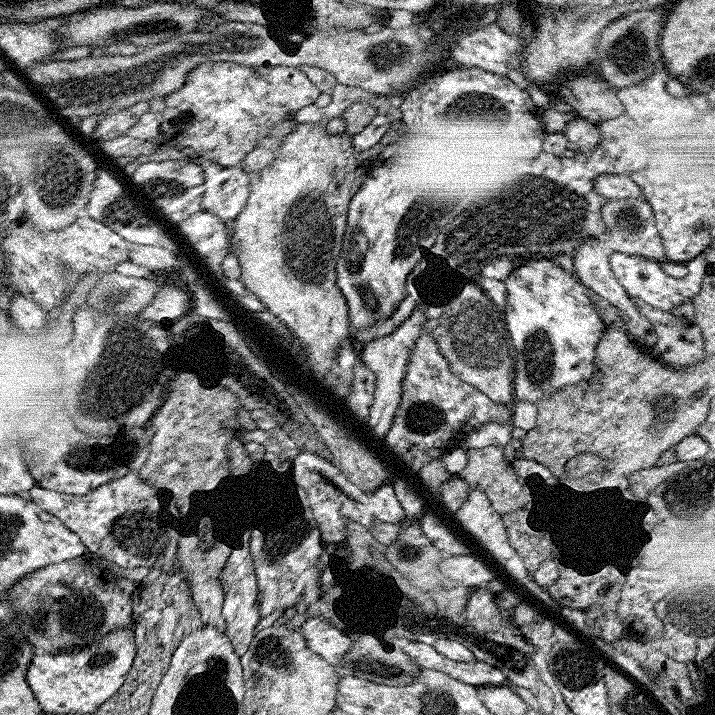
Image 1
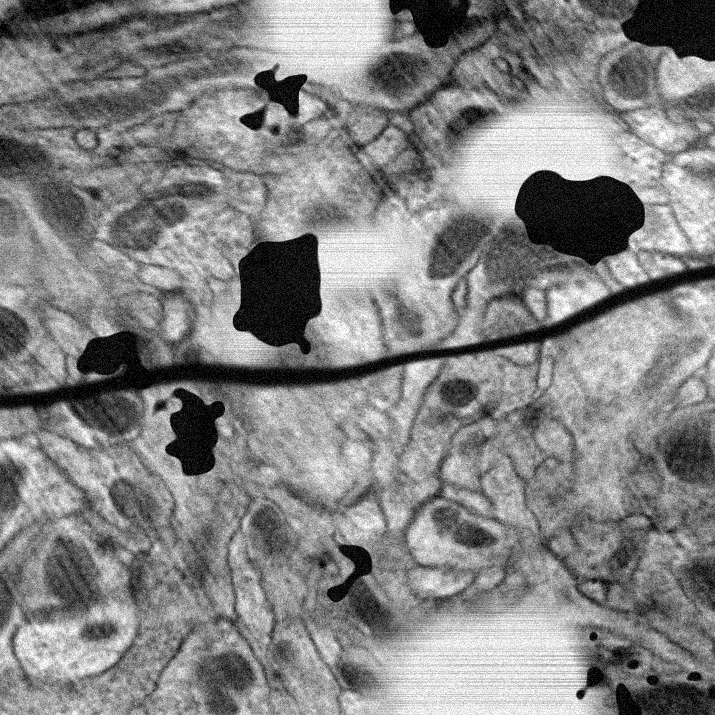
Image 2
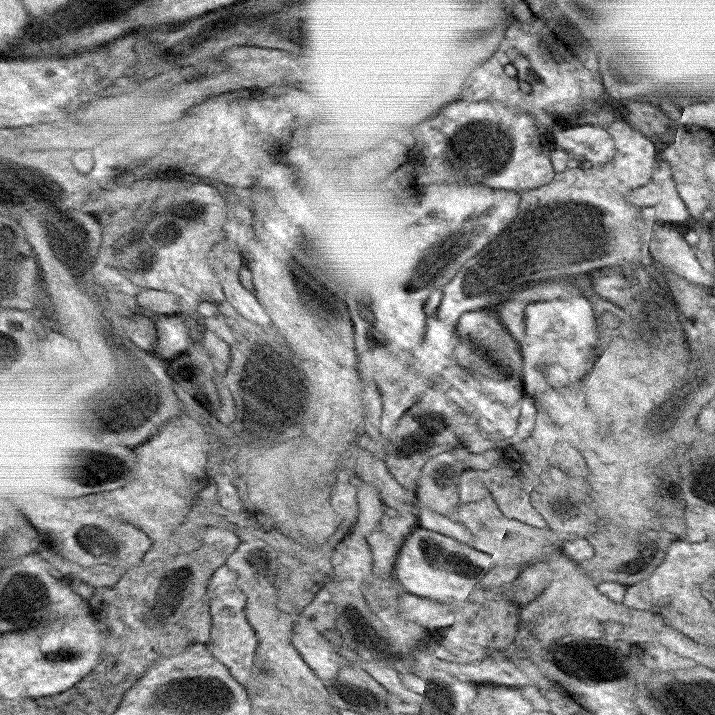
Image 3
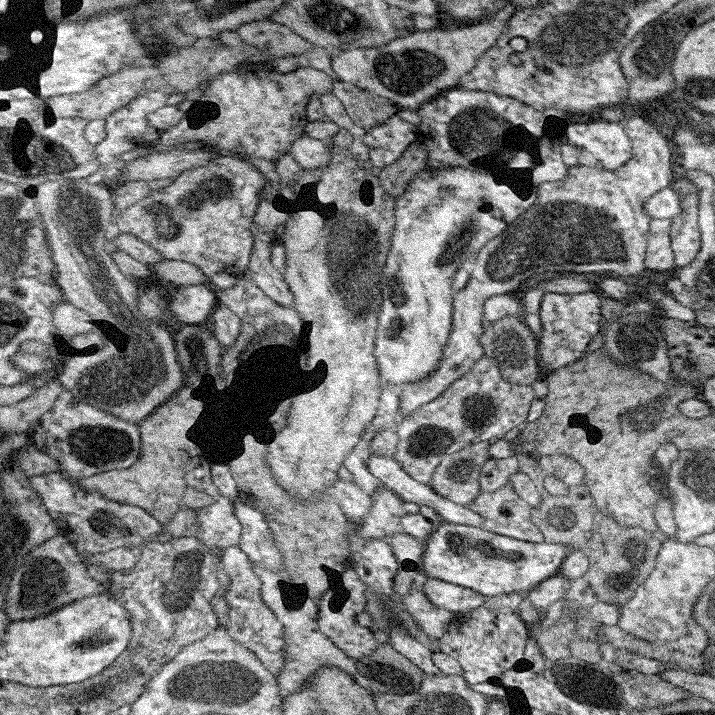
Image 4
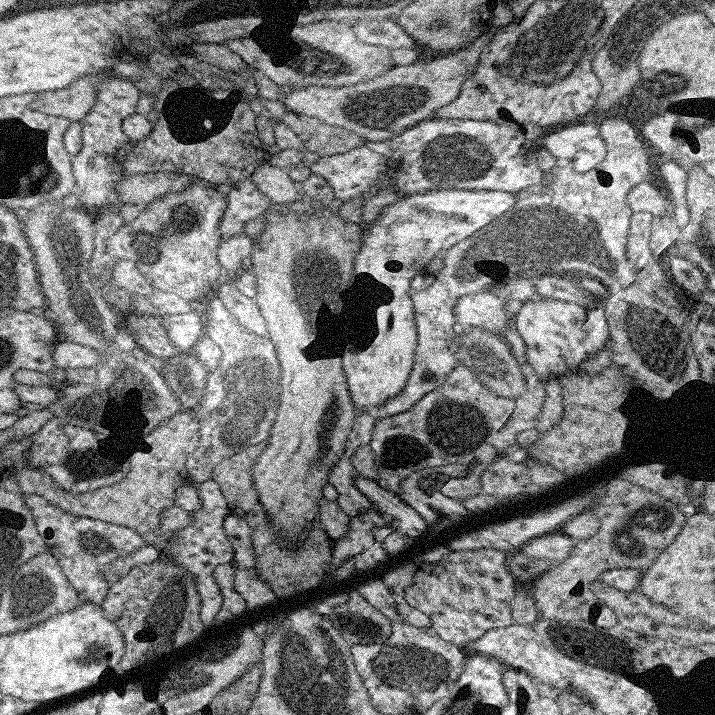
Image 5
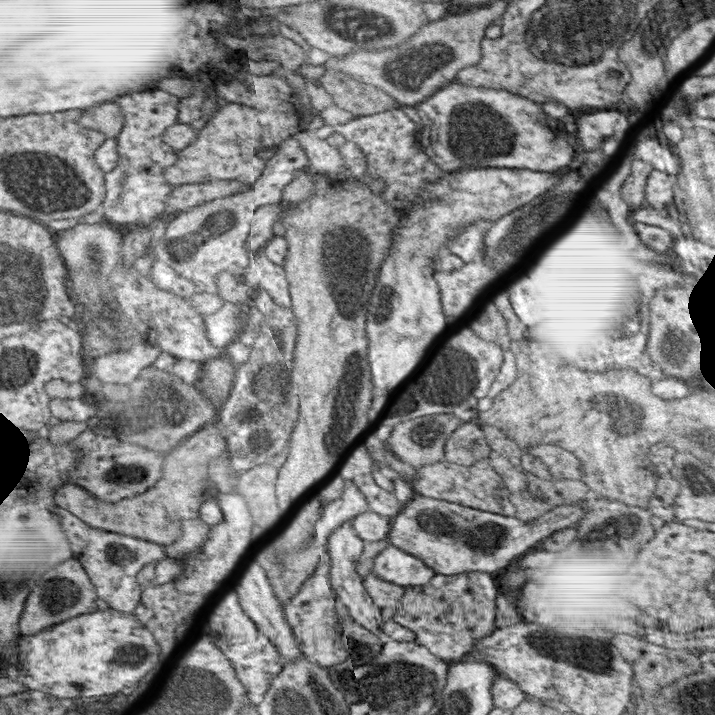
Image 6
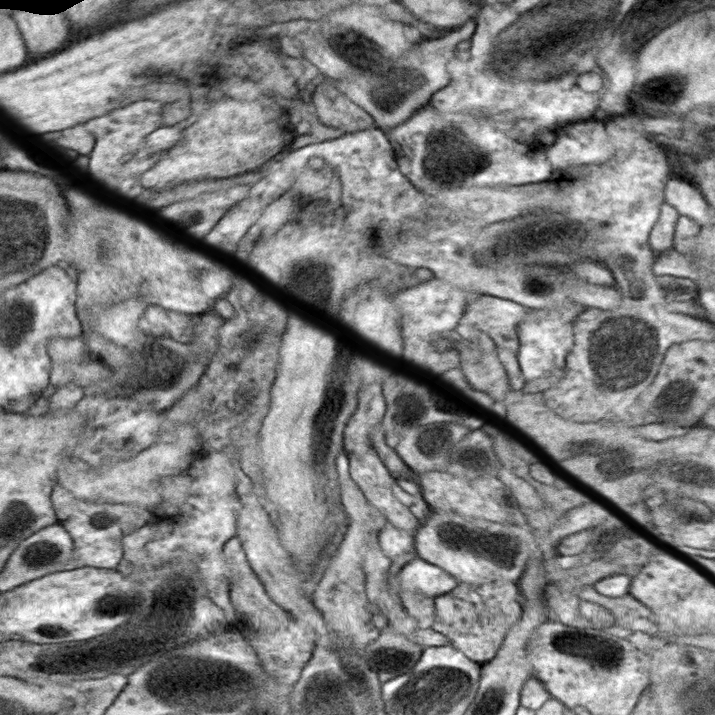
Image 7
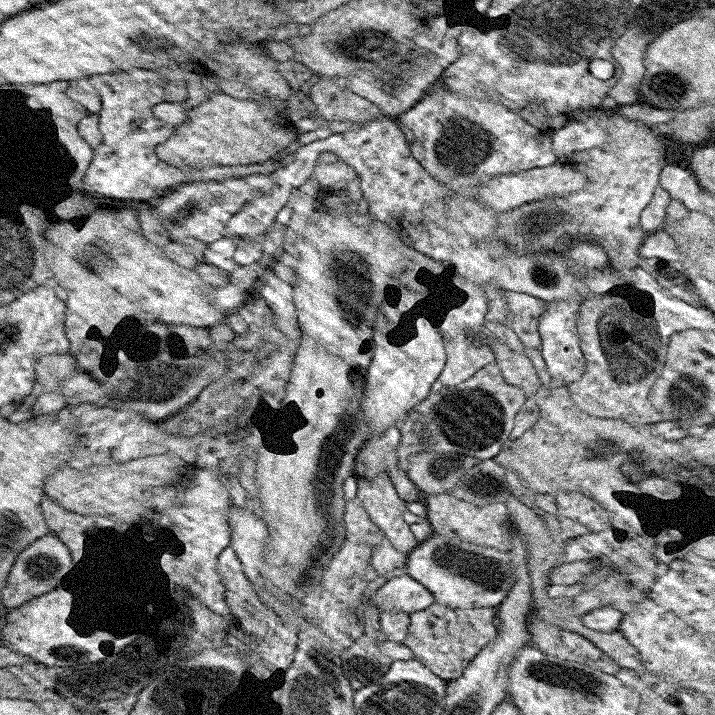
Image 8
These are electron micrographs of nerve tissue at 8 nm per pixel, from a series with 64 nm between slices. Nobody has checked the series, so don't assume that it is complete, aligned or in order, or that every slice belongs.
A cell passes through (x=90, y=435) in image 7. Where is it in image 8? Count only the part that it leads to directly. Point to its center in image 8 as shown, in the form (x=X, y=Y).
(x=107, y=436)

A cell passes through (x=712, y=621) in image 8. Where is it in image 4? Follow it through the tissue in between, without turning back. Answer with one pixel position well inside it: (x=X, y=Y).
(x=664, y=608)

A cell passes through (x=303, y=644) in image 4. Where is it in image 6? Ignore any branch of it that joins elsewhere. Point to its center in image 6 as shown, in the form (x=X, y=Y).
(x=256, y=595)

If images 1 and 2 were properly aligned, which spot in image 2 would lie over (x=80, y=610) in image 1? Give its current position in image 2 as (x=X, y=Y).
(x=74, y=574)

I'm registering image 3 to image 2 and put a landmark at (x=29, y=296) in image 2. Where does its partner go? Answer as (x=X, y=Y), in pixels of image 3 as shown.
(x=25, y=319)

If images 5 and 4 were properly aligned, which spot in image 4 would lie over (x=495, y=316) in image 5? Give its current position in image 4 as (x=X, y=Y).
(x=522, y=313)

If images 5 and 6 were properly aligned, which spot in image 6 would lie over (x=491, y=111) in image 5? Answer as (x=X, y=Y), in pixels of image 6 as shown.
(x=514, y=78)

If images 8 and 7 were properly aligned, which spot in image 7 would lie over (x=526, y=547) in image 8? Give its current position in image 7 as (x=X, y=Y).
(x=528, y=520)

